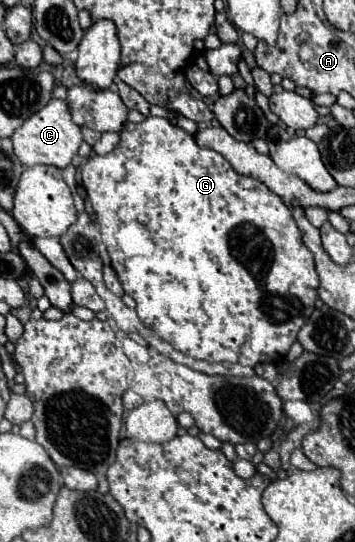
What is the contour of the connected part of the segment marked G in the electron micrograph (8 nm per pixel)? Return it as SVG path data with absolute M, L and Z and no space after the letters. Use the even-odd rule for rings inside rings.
M147 117L143 123L127 123L121 131L119 147L103 157L99 157L99 155L91 157L81 169L81 179L83 179L83 187L87 189L89 199L93 203L93 209L99 215L97 221L101 225L103 243L111 257L111 267L115 269L117 279L121 281L121 287L125 289L125 293L135 299L135 303L137 303L135 309L137 309L137 315L143 321L143 325L151 327L157 335L161 335L165 341L169 341L177 351L181 351L189 357L195 357L195 359L241 363L241 365L249 365L249 367L255 367L257 363L277 363L277 361L285 359L289 347L297 341L299 329L305 325L305 321L309 319L309 315L313 311L319 279L315 273L313 253L305 247L305 243L301 239L301 231L291 215L291 209L275 193L271 193L261 181L257 181L253 177L237 175L223 155L219 155L213 149L199 147L193 141L193 135L171 125L169 119L163 119L163 117ZM139 219L147 219L145 227L153 233L155 251L151 257L131 257L129 259L117 245L115 233L123 223L139 221Z

